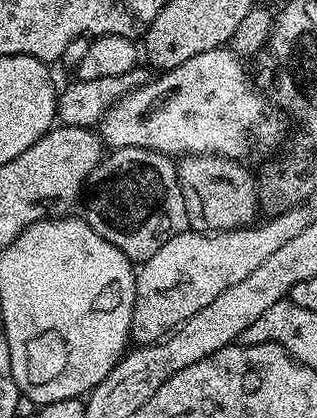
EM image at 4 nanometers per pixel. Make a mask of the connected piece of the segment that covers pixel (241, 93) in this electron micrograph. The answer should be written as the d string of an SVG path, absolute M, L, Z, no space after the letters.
M222 47L203 51L203 55L195 55L195 59L187 59L187 63L179 67L164 70L146 85L120 97L101 116L99 136L102 142L110 150L147 148L166 155L212 155L240 163L248 162L248 157L261 157L271 152L281 141L281 121L273 114L268 99L249 82L245 65L232 49Z

